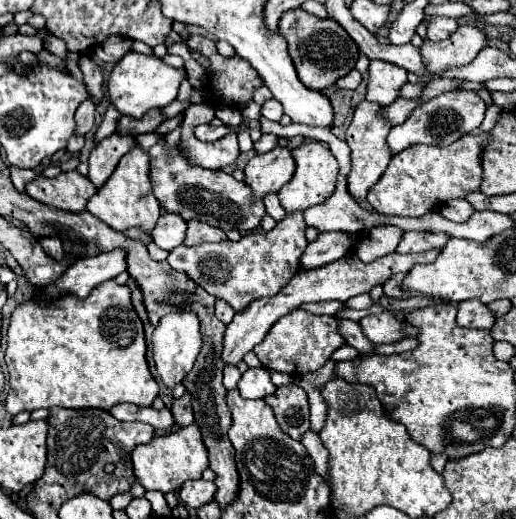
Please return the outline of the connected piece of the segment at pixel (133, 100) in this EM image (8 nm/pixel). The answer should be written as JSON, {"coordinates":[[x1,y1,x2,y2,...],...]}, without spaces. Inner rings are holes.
{"coordinates":[[129,51,109,73,109,79,107,79,109,103,113,107,117,107,121,111,121,115,139,119,149,109,161,109,167,103,171,103,177,97,177,89,179,89,179,83,183,77,185,77,185,69,175,69,157,57]]}

